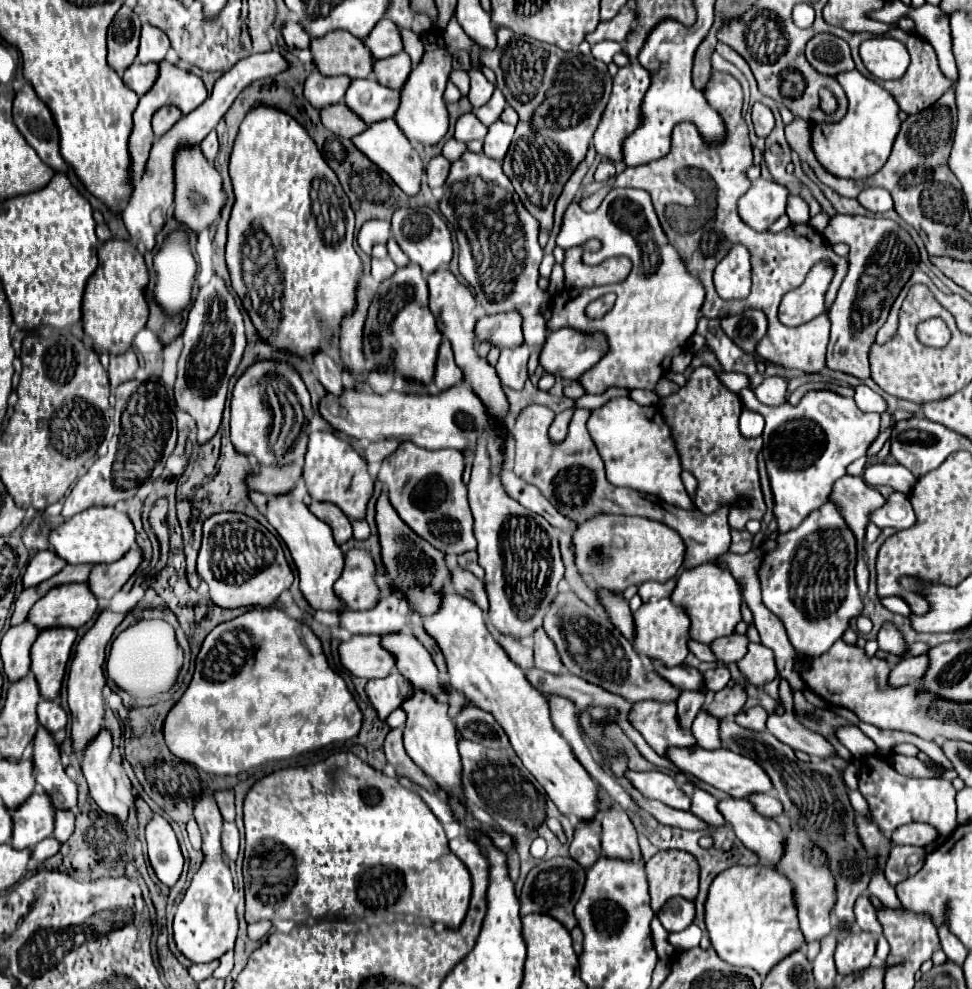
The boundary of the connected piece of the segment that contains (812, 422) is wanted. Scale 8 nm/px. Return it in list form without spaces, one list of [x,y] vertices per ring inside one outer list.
[[[832,390],[806,392],[796,406],[790,402],[782,402],[780,406],[758,404],[756,412],[766,420],[762,452],[774,492],[778,532],[800,526],[812,510],[828,502],[832,484],[846,474],[850,462],[866,454],[880,428],[880,414],[862,412],[854,398],[844,398]]]

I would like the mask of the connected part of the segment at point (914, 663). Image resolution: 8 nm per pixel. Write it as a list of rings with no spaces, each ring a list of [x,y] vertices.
[[[906,656],[900,658],[900,662],[892,668],[888,676],[890,686],[906,686],[914,684],[916,678],[922,676],[922,670],[926,670],[926,656]]]

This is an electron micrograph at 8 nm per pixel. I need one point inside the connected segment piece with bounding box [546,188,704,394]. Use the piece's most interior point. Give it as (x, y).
(656, 311)

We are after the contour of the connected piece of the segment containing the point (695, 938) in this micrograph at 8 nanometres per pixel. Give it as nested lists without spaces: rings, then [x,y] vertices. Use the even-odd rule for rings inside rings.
[[[692,924],[690,928],[686,928],[682,932],[676,932],[676,934],[670,934],[668,936],[668,940],[670,940],[672,946],[684,948],[684,950],[698,946],[700,944],[700,938],[702,938],[702,930],[696,924]]]

